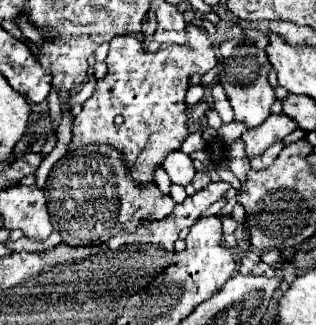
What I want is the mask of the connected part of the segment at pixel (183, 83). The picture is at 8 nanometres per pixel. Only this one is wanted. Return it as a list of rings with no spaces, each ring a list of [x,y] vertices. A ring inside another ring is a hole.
[[[187,24],[185,34],[189,36],[189,44],[161,44],[157,52],[145,52],[137,44],[137,40],[131,36],[113,38],[109,44],[109,56],[105,60],[109,72],[103,80],[97,80],[95,94],[83,104],[83,110],[79,112],[79,116],[75,116],[73,140],[69,144],[69,150],[75,150],[85,144],[111,144],[119,152],[125,154],[131,166],[133,180],[137,182],[153,180],[153,170],[165,160],[165,156],[171,150],[177,150],[181,142],[185,140],[185,136],[189,134],[187,132],[187,104],[185,104],[189,76],[205,74],[217,66],[213,44],[209,42],[207,32],[195,24]]]

